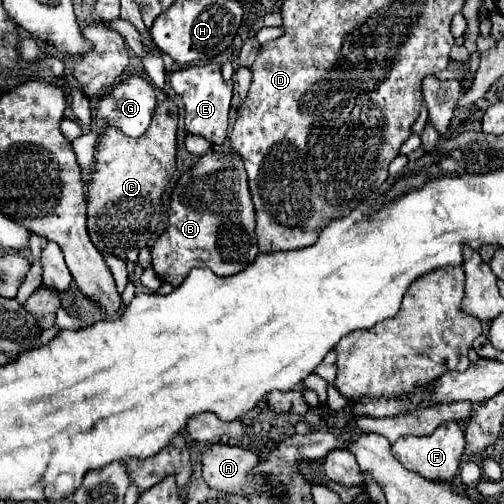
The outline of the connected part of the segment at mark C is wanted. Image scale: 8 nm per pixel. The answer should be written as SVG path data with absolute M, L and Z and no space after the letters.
M165 98L157 112L153 114L153 124L149 126L149 132L141 136L141 140L129 140L127 136L121 136L117 128L107 128L97 144L97 164L91 172L89 180L89 198L87 198L87 232L93 240L95 248L101 254L111 254L117 258L125 258L125 254L131 248L151 248L161 234L163 228L167 228L167 214L169 214L169 202L163 198L169 182L175 176L175 132L177 132L177 104L171 98Z

